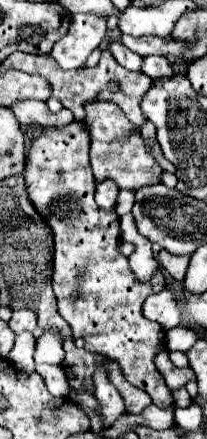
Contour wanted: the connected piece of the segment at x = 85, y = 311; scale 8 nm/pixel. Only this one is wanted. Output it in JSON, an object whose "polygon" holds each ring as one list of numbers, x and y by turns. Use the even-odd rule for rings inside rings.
{"polygon":[[73,121,67,127,49,127,43,129,39,137,31,141,27,161,25,161,25,185,29,189,29,197,37,211,49,221,55,235,55,257,53,257,53,289,57,295,59,315,71,325,73,337,83,337,87,351,99,353,117,361,125,379,135,387,149,393,153,403,161,409,173,403,171,391,165,385,161,373,155,367,155,355,165,347,165,329,155,321,149,321,143,315,143,303,149,295,165,289,165,278,161,271,156,272,147,283,140,283,133,271,129,269,129,259,119,253,119,217,115,213,105,213,95,203,95,179,89,169,89,135,81,129,81,123],[73,281,79,283,77,299,69,297,73,293]]}

